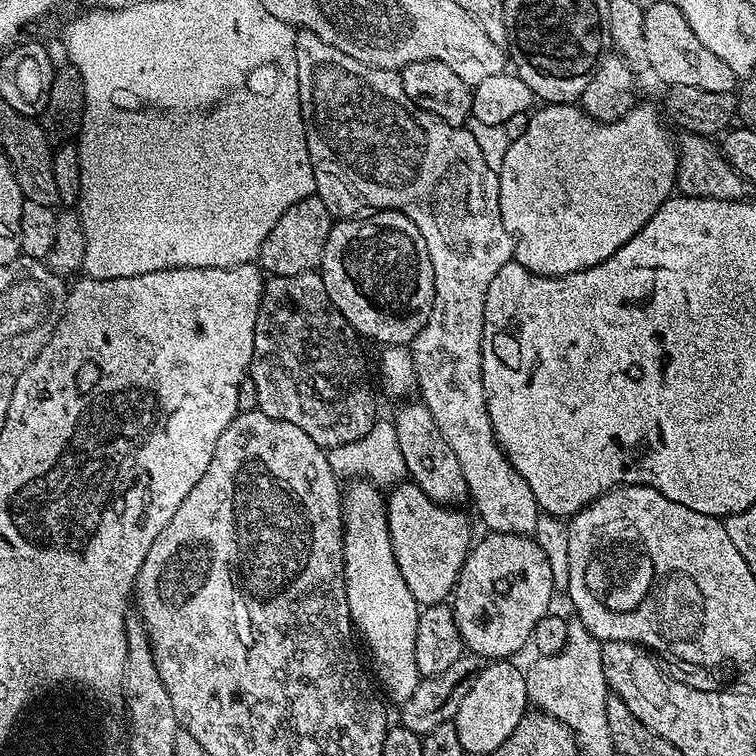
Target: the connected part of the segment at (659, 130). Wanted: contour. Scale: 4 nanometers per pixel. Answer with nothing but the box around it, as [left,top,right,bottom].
[498,103,678,276]

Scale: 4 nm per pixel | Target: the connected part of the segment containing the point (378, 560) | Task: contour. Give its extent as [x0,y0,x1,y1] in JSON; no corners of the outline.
[343,487,422,706]

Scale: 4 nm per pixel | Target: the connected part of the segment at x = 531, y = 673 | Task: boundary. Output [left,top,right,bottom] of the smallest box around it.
[524,619,612,750]

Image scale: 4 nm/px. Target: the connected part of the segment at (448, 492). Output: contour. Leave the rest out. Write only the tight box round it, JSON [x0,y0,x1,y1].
[392,400,468,506]

